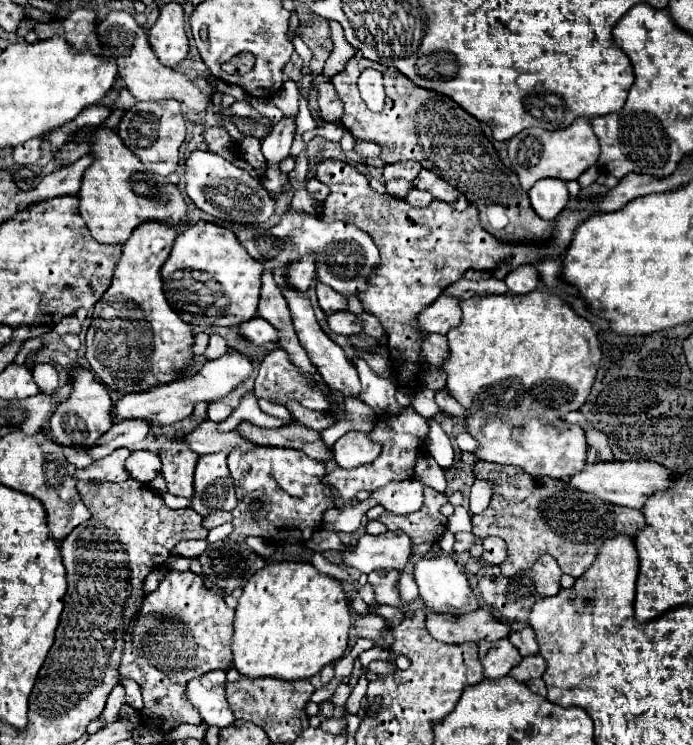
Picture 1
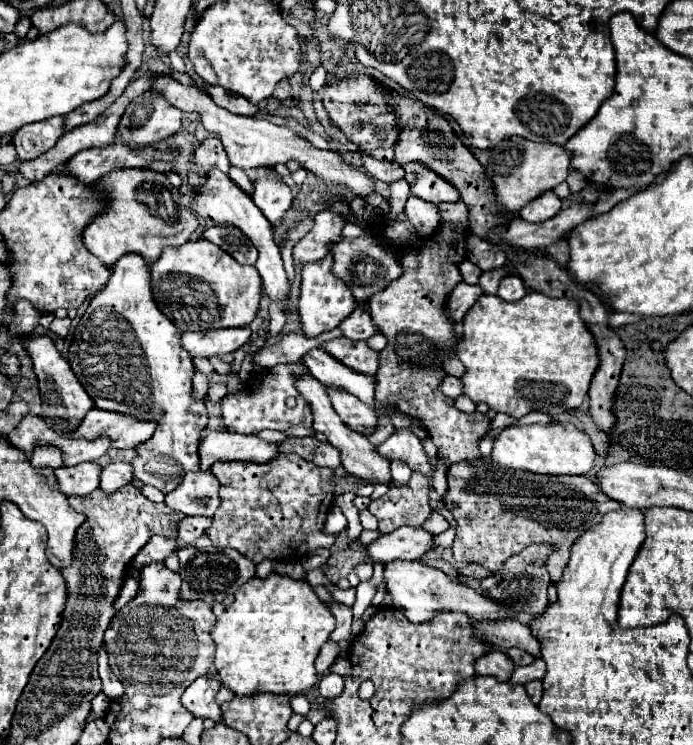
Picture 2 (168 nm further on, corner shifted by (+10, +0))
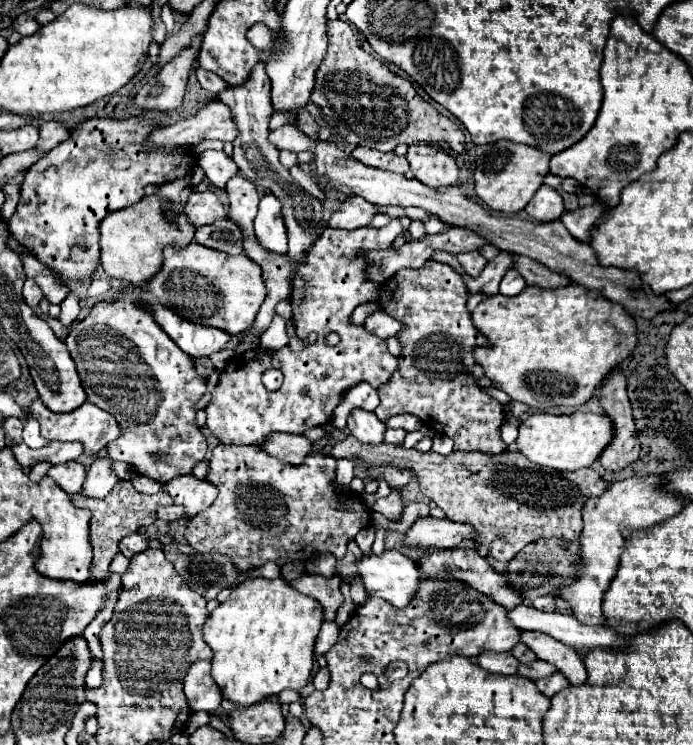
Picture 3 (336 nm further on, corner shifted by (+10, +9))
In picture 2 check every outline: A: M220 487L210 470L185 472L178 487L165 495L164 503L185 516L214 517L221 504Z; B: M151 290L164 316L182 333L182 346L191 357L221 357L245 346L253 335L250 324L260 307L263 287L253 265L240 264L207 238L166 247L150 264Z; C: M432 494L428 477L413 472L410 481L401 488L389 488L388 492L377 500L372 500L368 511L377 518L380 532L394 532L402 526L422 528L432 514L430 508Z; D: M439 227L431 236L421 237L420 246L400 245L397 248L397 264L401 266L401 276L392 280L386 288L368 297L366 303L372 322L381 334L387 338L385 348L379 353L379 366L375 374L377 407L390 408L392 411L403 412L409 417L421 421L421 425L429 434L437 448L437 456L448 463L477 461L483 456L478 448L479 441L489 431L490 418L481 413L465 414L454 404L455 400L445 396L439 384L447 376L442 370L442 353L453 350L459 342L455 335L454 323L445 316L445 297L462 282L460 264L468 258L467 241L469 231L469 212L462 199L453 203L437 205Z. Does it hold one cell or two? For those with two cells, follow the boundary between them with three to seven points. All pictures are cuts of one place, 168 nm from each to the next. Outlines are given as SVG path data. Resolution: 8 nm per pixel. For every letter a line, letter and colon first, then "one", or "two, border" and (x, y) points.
A: one
B: two, border (248, 325), (206, 330), (186, 330), (183, 332)
C: one
D: one

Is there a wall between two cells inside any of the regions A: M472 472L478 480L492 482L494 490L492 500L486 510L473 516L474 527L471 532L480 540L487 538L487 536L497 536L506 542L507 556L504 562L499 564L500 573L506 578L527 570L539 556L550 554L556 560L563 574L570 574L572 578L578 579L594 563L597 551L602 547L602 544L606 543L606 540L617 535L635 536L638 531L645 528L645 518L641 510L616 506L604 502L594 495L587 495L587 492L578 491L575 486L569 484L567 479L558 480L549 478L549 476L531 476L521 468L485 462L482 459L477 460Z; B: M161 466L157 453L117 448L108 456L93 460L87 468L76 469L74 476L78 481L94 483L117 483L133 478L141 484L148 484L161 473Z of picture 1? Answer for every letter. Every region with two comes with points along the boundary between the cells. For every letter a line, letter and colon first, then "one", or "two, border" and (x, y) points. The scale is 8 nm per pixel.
A: one
B: two, border (131, 450), (124, 462), (124, 469), (129, 477)

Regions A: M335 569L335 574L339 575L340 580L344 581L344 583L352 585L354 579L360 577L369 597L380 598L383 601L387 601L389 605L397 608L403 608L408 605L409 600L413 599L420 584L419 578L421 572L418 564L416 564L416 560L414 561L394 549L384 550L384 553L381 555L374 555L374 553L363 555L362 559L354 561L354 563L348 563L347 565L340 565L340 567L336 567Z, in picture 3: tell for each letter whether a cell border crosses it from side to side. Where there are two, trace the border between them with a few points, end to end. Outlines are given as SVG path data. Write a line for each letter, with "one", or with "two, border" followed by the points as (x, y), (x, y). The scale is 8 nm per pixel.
A: one

